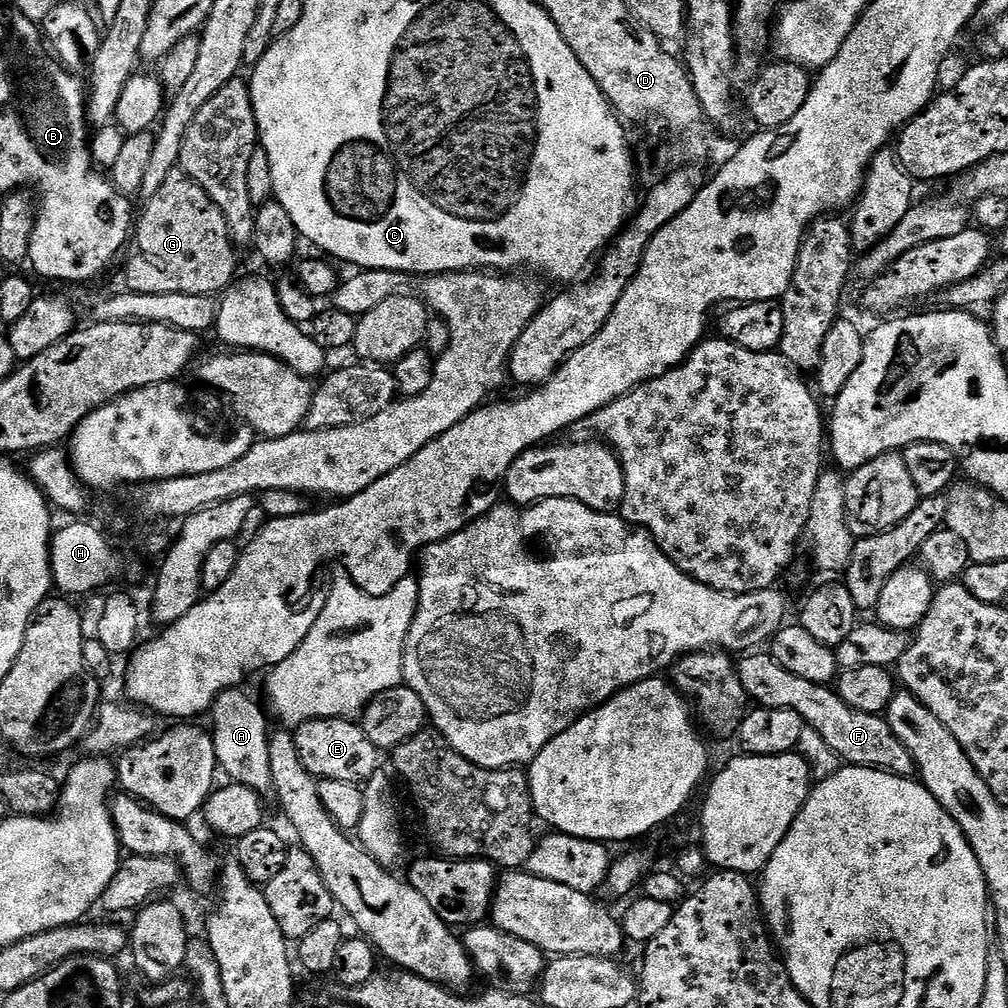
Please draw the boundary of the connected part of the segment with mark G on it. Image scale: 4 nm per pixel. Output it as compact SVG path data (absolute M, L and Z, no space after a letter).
M179 170L166 174L166 182L158 186L153 196L143 201L144 213L139 213L134 224L134 244L136 249L129 251L128 269L124 276L128 279L127 291L138 294L202 294L215 297L224 292L236 280L236 252L232 237L228 235L228 224L222 210L214 206L210 194Z

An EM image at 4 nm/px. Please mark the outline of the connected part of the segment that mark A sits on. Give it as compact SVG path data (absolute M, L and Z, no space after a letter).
M256 703L252 708L211 708L210 718L216 763L223 775L225 772L231 783L253 788L261 794L267 793L272 786L268 749L270 727L268 728L268 720L264 717L263 707Z

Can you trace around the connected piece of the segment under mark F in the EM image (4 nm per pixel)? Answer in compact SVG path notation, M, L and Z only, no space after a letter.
M756 650L739 661L740 681L746 690L749 701L761 708L781 708L794 710L802 714L805 725L812 727L826 740L845 765L858 768L880 768L884 772L893 772L895 776L911 777L914 772L912 755L908 747L894 734L883 715L874 712L854 710L842 702L839 691L826 684L806 682L798 674L790 674L767 651Z

